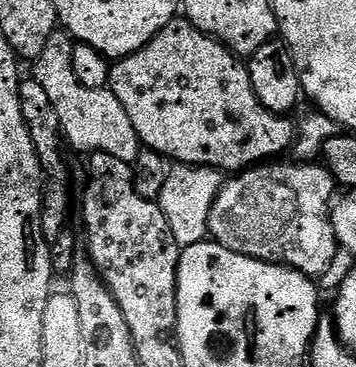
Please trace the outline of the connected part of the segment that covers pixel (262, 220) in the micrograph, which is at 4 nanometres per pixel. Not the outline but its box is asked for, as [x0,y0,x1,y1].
[208,162,338,278]

